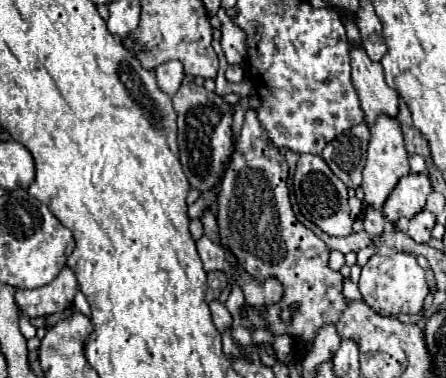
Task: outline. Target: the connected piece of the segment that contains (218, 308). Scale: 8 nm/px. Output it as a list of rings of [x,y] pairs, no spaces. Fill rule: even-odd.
[[[214,300],[214,302],[210,302],[210,310],[212,310],[212,320],[214,320],[214,324],[216,324],[216,328],[220,332],[224,332],[224,328],[232,326],[232,316],[224,308],[224,304],[220,304],[218,300]]]

